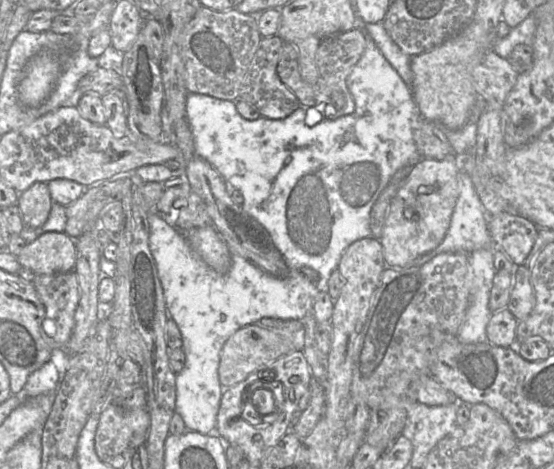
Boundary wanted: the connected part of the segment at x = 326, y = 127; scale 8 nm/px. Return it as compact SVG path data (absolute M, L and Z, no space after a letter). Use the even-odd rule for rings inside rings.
M359 20L356 28L362 28L365 34L366 47L365 50L353 67L352 71L346 79L346 85L355 102L355 111L346 116L339 117L335 120L323 119L320 123L313 127L308 127L305 123L306 113L309 107L300 106L290 116L284 119L269 119L260 117L257 120L244 119L237 111L236 101L221 100L204 94L189 93L186 104L186 119L189 123L193 134L195 154L206 160L227 182L230 188L235 188L241 192L244 198L242 204L243 210L256 219L270 234L276 248L280 251L289 268L289 275L286 278L275 278L261 271L254 264L239 255L232 255L231 267L225 274L219 274L209 267L194 251L191 249L183 232L176 227L171 226L168 222L160 217L158 213L151 213L149 218L150 237L149 244L151 252L157 263L159 277L162 283L166 308L170 318L178 325L185 353L186 361L184 368L176 375L176 402L175 412L178 413L187 428L187 430L208 434L217 426L217 415L220 408L221 398L224 388L219 379L219 365L221 359L221 351L224 344L238 330L251 324L260 322L263 318L276 318L284 320L302 320L313 311L314 302L319 292L326 288L328 280L333 270L338 268L338 264L345 250L355 241L371 237L370 229L370 213L373 205L378 199L381 192L388 185L394 174L403 167L412 167L418 161L423 159L419 154L414 138L413 129L415 122L421 117L418 106L413 98L411 88L403 81L397 71L382 55L377 47L379 44L375 34L366 32L366 25Z

